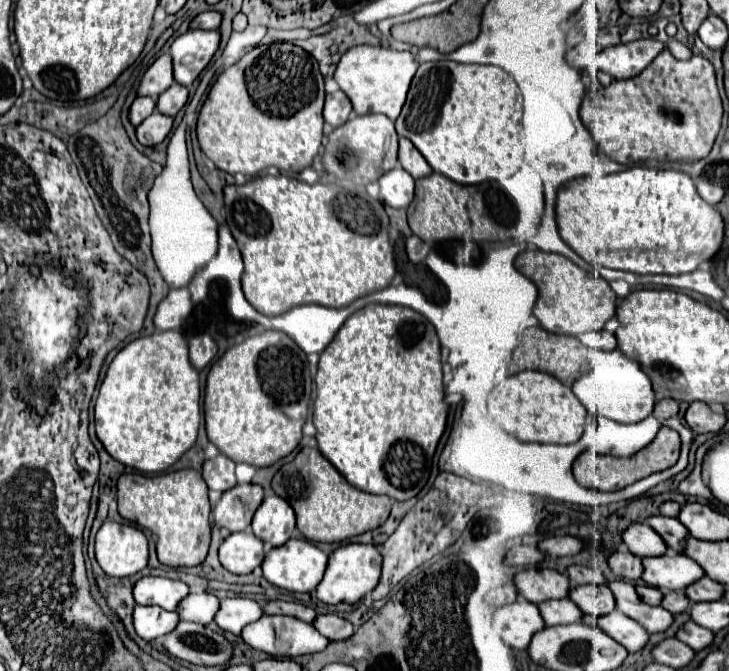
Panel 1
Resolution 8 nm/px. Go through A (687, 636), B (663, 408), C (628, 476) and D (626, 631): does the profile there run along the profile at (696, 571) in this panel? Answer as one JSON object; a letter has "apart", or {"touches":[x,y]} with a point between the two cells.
{"A":"apart","B":"apart","C":"apart","D":"apart"}

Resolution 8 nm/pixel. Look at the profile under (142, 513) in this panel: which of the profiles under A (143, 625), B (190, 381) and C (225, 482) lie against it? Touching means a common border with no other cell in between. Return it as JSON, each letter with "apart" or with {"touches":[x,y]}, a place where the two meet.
{"A":"apart","B":{"touches":[151,473]},"C":{"touches":[203,478]}}

